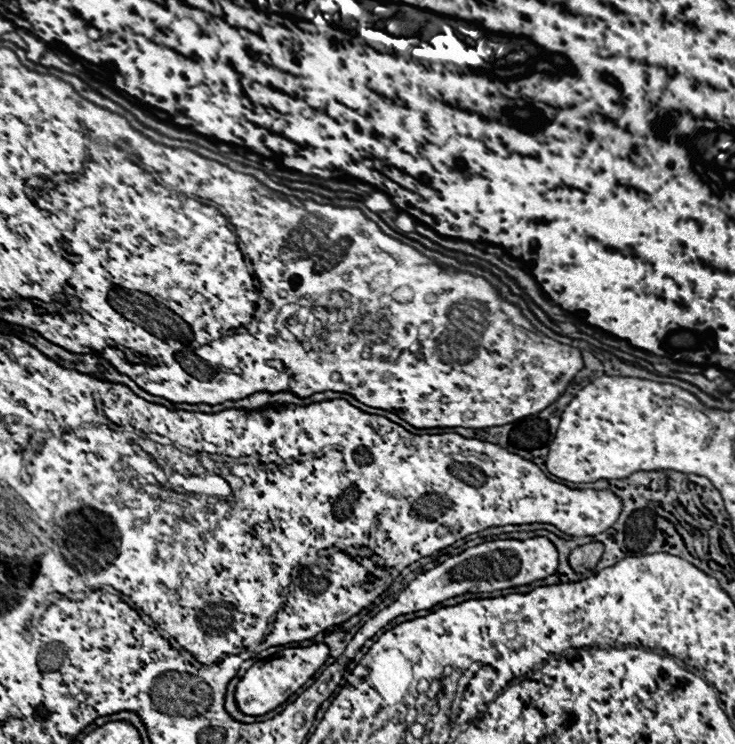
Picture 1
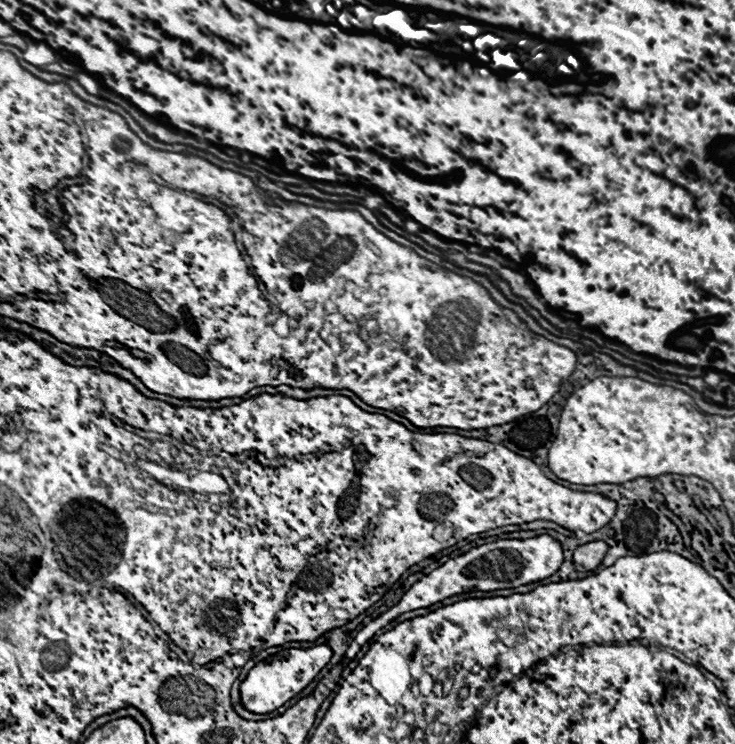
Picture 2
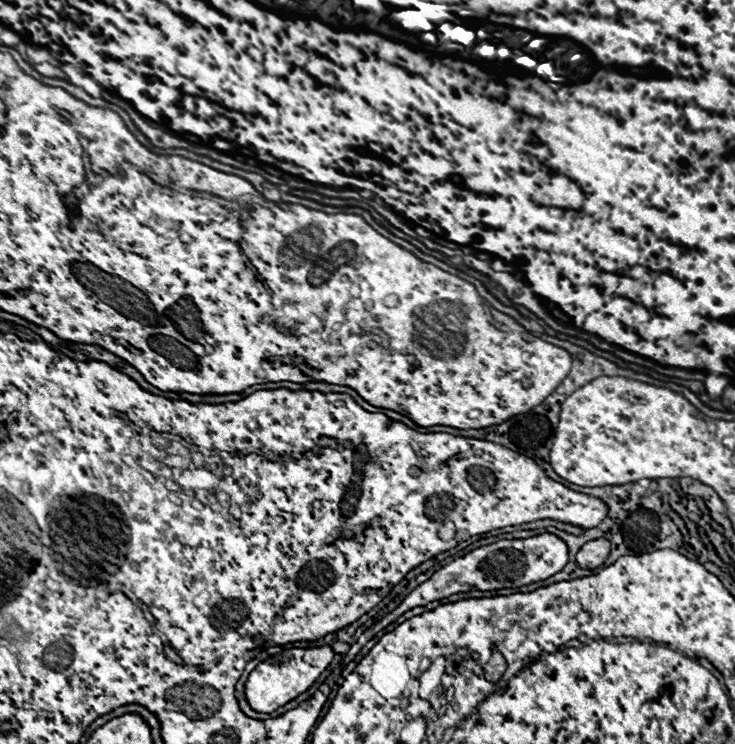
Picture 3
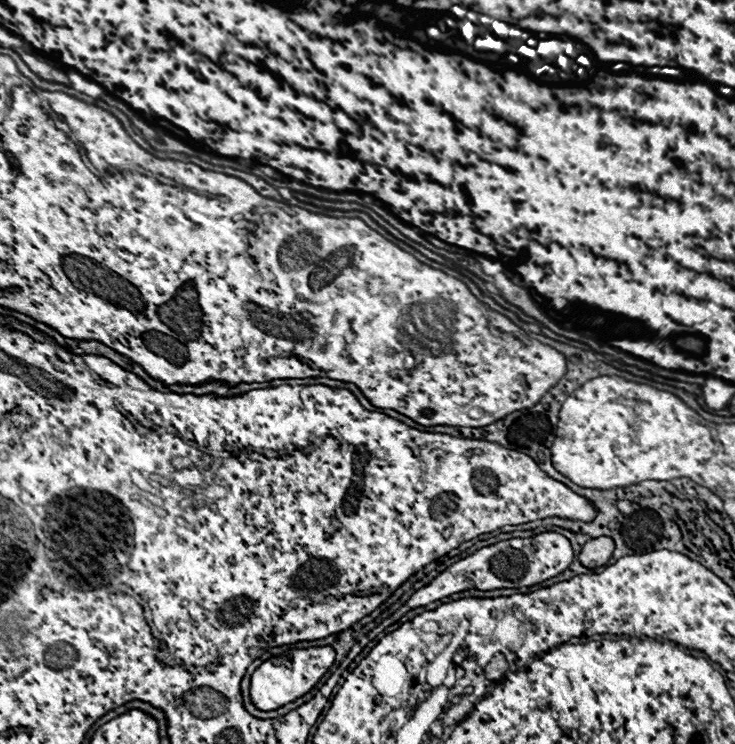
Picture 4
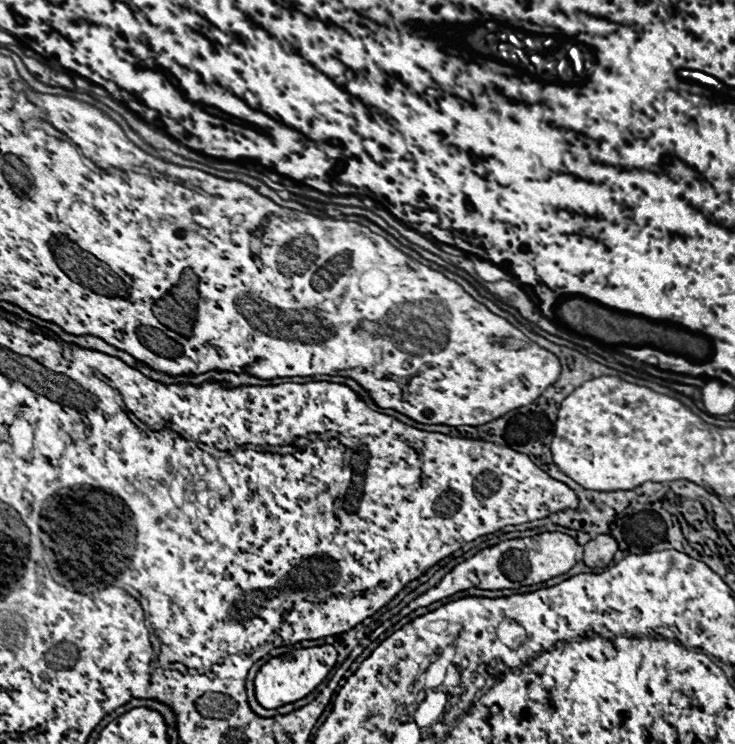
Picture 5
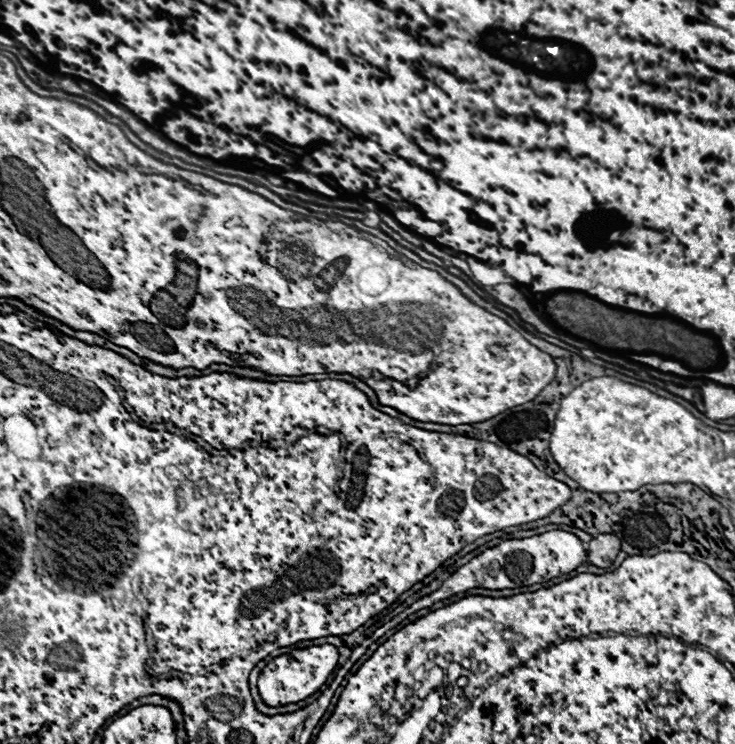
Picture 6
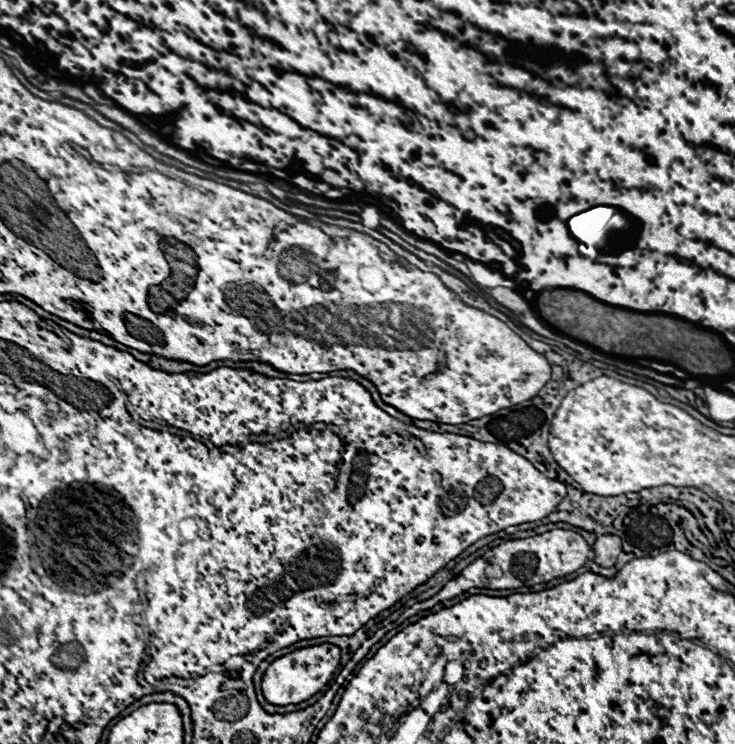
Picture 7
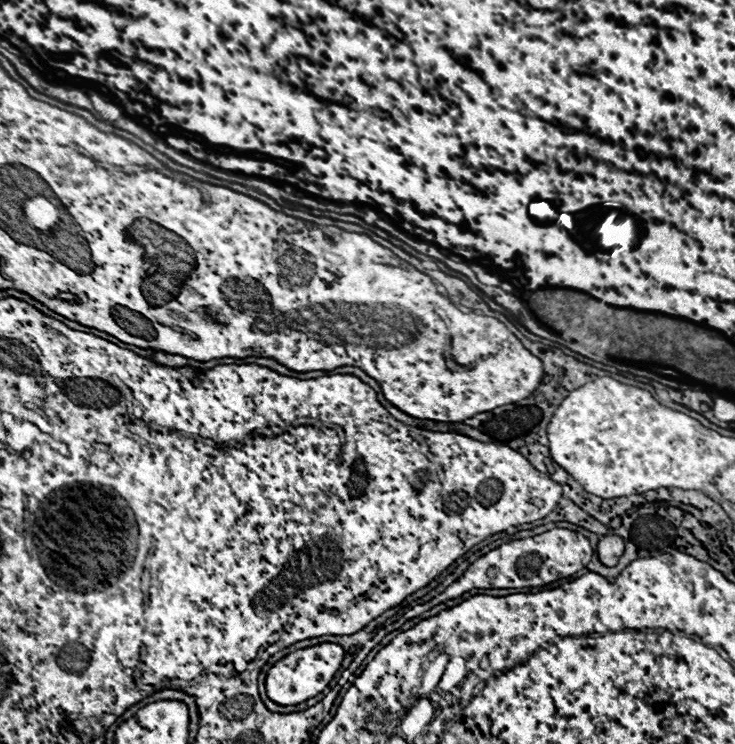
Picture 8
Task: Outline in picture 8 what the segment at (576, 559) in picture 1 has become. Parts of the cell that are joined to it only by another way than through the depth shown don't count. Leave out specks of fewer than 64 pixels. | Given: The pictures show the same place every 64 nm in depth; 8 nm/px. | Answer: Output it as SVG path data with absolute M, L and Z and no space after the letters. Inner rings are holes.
M602 536L598 542L598 550L596 550L600 562L604 566L616 566L620 556L624 554L624 540L620 536Z

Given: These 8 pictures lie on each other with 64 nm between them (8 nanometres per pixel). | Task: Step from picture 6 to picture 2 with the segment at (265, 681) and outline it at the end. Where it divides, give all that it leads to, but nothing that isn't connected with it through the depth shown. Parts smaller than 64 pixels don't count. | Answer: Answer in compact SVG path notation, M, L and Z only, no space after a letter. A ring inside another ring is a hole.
M314 646L314 648L288 648L282 650L262 662L258 662L246 676L246 680L240 686L242 704L254 712L254 714L268 714L282 704L286 704L290 698L300 694L316 676L318 672L330 662L332 650L328 646Z

